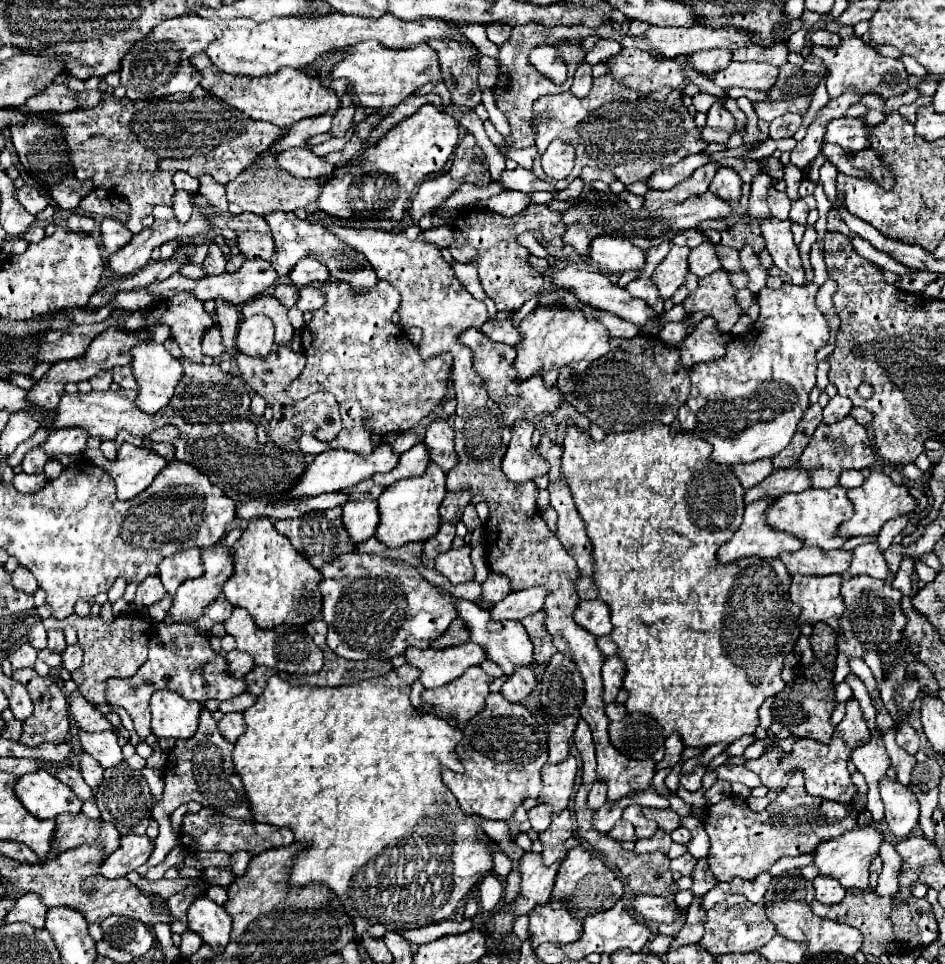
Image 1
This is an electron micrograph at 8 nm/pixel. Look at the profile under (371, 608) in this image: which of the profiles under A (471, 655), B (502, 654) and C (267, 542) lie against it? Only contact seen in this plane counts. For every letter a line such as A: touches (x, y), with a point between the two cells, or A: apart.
A: touches (415, 647)
B: touches (458, 608)
C: touches (321, 592)

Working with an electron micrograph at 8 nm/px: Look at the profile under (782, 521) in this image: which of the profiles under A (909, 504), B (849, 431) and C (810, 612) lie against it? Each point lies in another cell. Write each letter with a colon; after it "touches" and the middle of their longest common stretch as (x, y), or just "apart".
A: touches (849, 518)
B: touches (824, 488)
C: apart

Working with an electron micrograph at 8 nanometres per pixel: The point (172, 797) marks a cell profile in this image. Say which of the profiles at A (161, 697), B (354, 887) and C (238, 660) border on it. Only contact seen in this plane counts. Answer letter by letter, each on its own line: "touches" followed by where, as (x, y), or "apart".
A: touches (196, 729)
B: touches (242, 782)
C: apart

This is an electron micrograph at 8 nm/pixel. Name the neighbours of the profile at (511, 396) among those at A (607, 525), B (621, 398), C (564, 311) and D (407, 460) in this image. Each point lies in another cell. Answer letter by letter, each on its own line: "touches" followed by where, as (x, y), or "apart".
A: touches (579, 427)
B: touches (575, 408)
C: touches (516, 369)
D: apart

